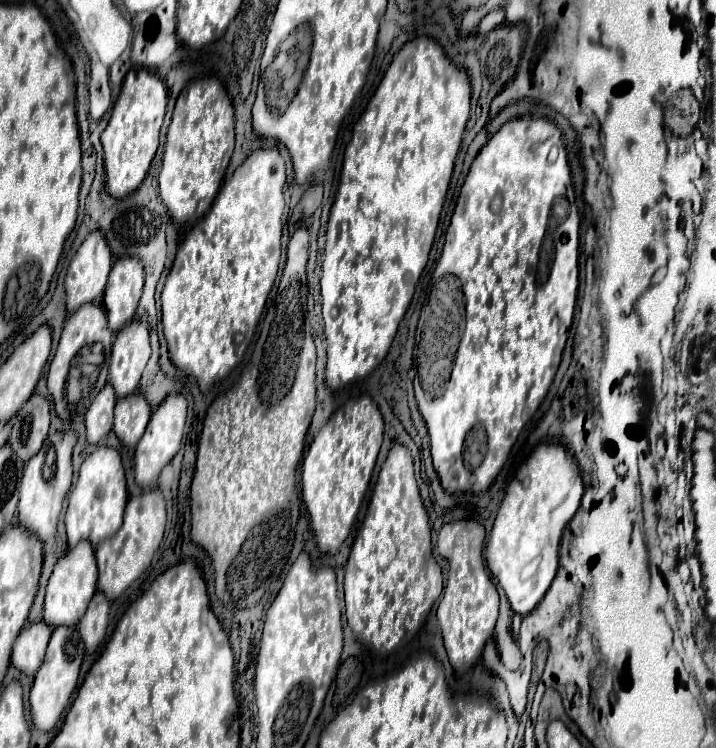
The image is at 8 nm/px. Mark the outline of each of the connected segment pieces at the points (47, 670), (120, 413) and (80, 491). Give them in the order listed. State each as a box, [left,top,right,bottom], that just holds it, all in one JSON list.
[[30,626,84,730],[114,392,150,448],[64,446,128,548]]

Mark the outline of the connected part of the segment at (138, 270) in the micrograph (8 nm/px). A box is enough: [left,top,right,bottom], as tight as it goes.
[104,256,144,332]

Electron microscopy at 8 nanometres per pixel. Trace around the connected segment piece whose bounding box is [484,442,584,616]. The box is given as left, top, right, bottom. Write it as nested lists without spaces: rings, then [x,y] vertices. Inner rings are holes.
[[[558,442],[538,444],[516,472],[514,482],[508,482],[494,526],[486,538],[484,560],[516,614],[526,616],[532,612],[552,584],[558,568],[560,538],[580,508],[582,494],[584,482],[580,468]],[[542,556],[550,562],[544,562],[544,572],[538,572]]]

